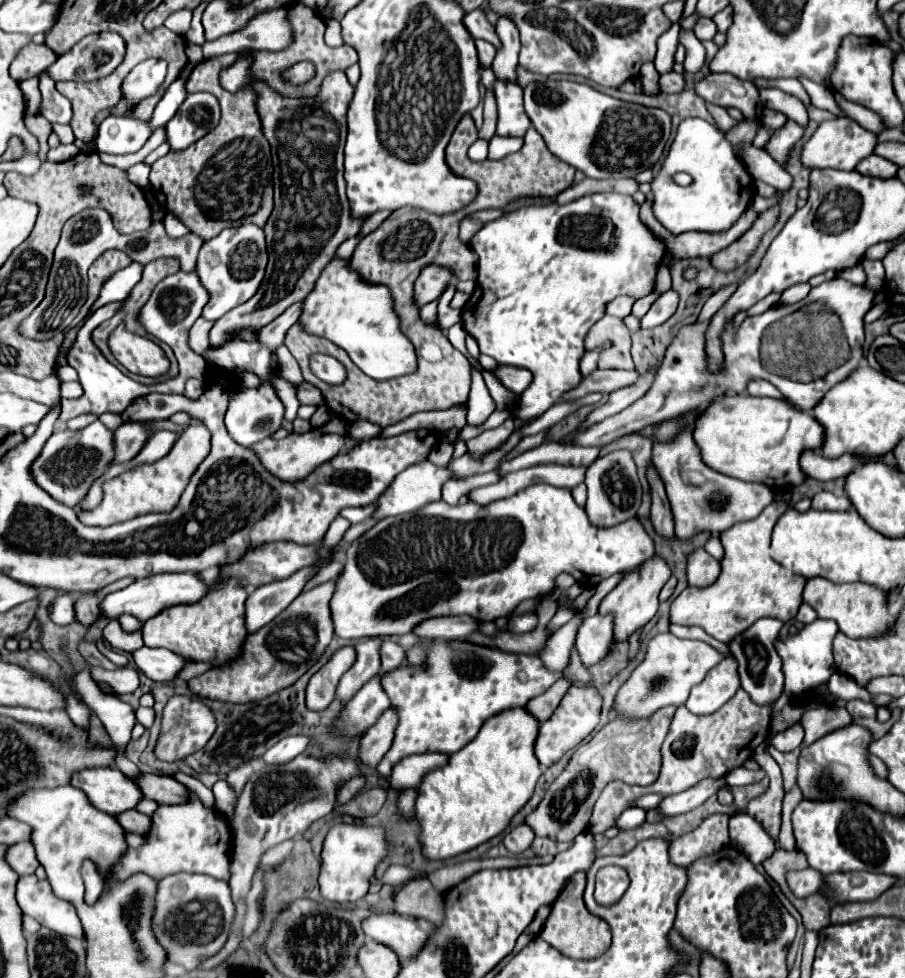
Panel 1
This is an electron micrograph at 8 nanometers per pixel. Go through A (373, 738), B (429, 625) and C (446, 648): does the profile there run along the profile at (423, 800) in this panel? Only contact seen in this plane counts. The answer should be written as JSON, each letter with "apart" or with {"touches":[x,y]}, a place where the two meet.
{"A":"apart","B":"apart","C":{"touches":[483,723]}}

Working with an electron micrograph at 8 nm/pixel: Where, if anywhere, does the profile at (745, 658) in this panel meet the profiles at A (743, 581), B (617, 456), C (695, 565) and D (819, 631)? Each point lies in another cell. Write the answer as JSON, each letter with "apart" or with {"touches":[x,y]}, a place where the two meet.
{"A":{"touches":[753,623]},"B":"apart","C":"apart","D":{"touches":[782,663]}}

